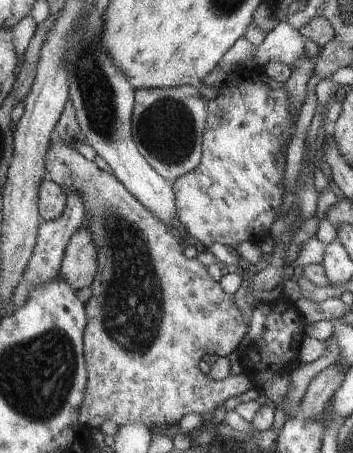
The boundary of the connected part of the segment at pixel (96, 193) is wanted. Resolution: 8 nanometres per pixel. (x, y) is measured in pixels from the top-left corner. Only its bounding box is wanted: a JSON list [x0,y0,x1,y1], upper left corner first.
[48,138,256,434]

